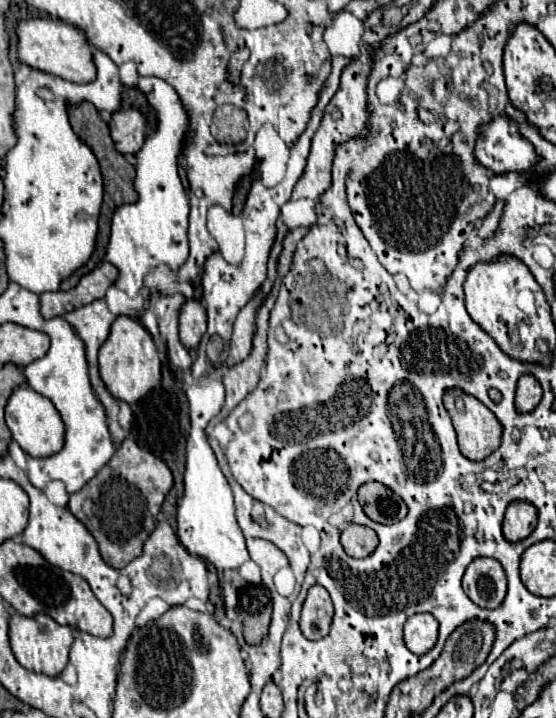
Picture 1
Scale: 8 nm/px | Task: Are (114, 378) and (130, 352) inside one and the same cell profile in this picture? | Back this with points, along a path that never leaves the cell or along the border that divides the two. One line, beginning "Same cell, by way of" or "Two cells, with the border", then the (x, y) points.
Same cell, by way of (123, 366)

